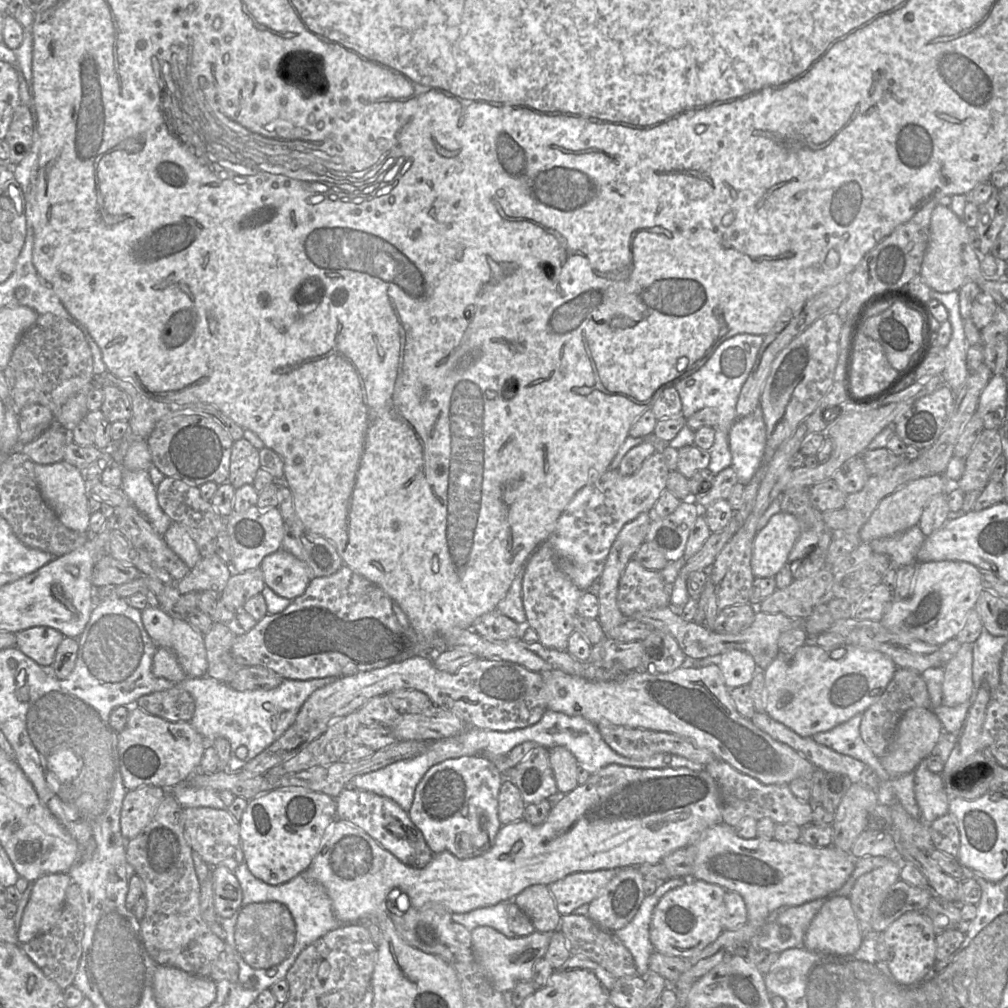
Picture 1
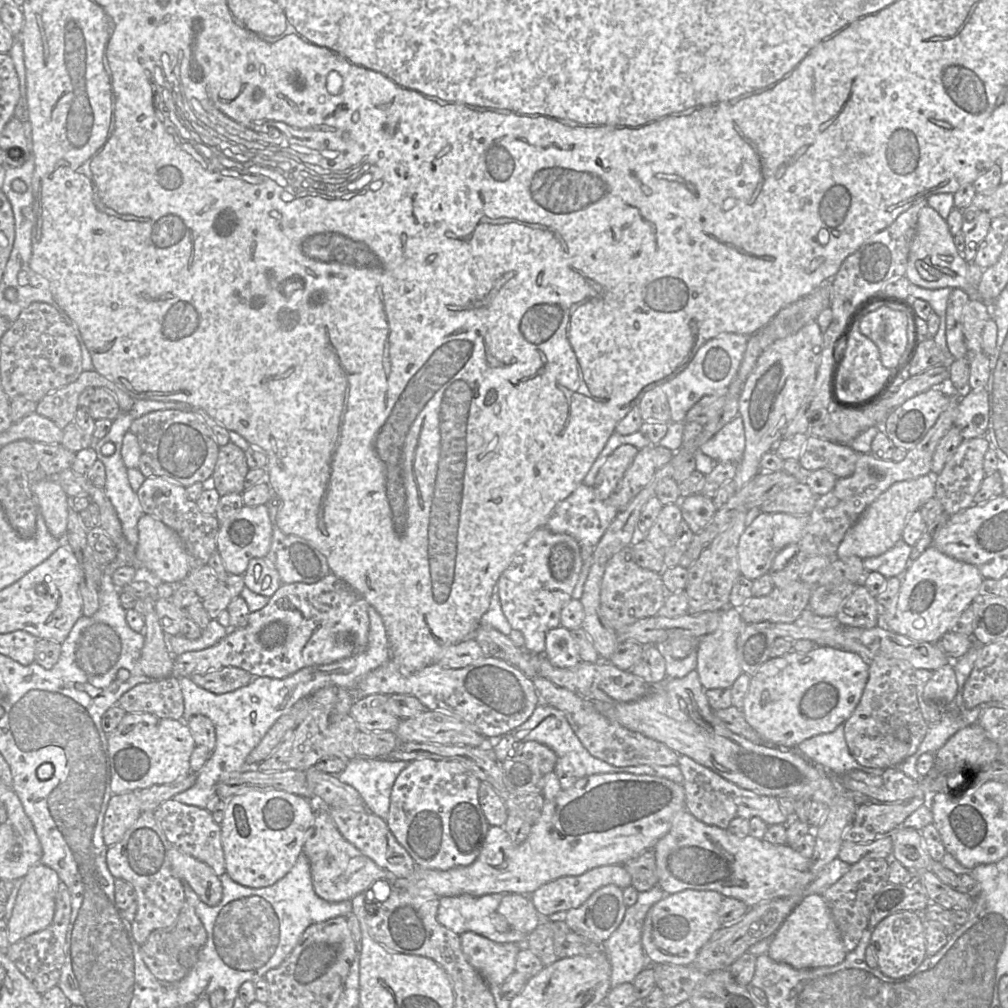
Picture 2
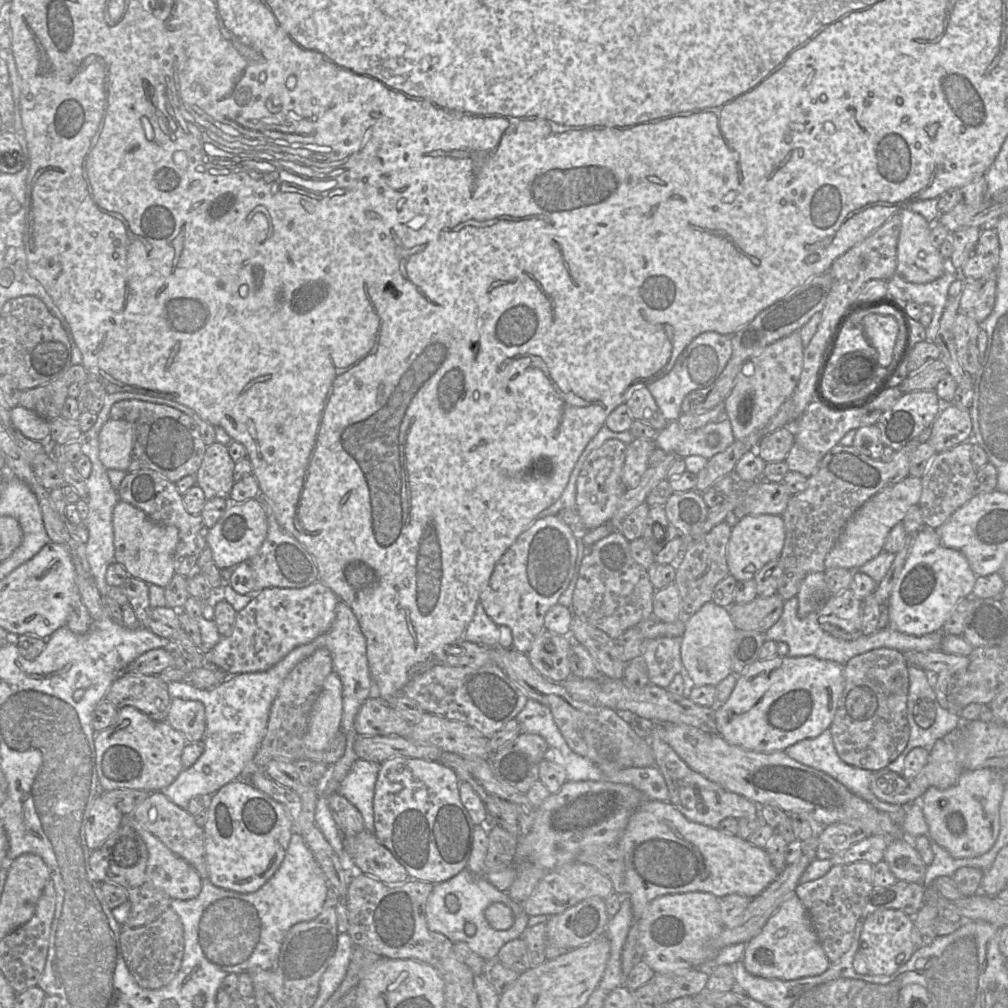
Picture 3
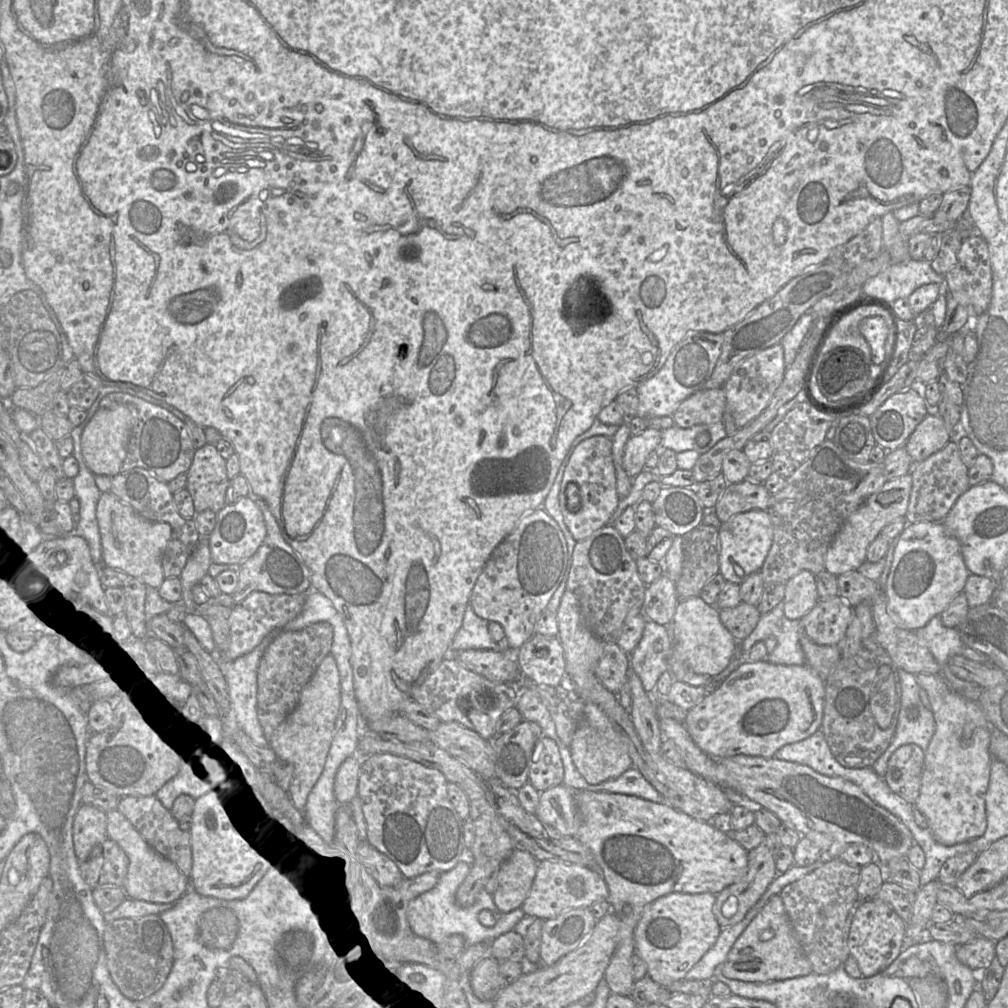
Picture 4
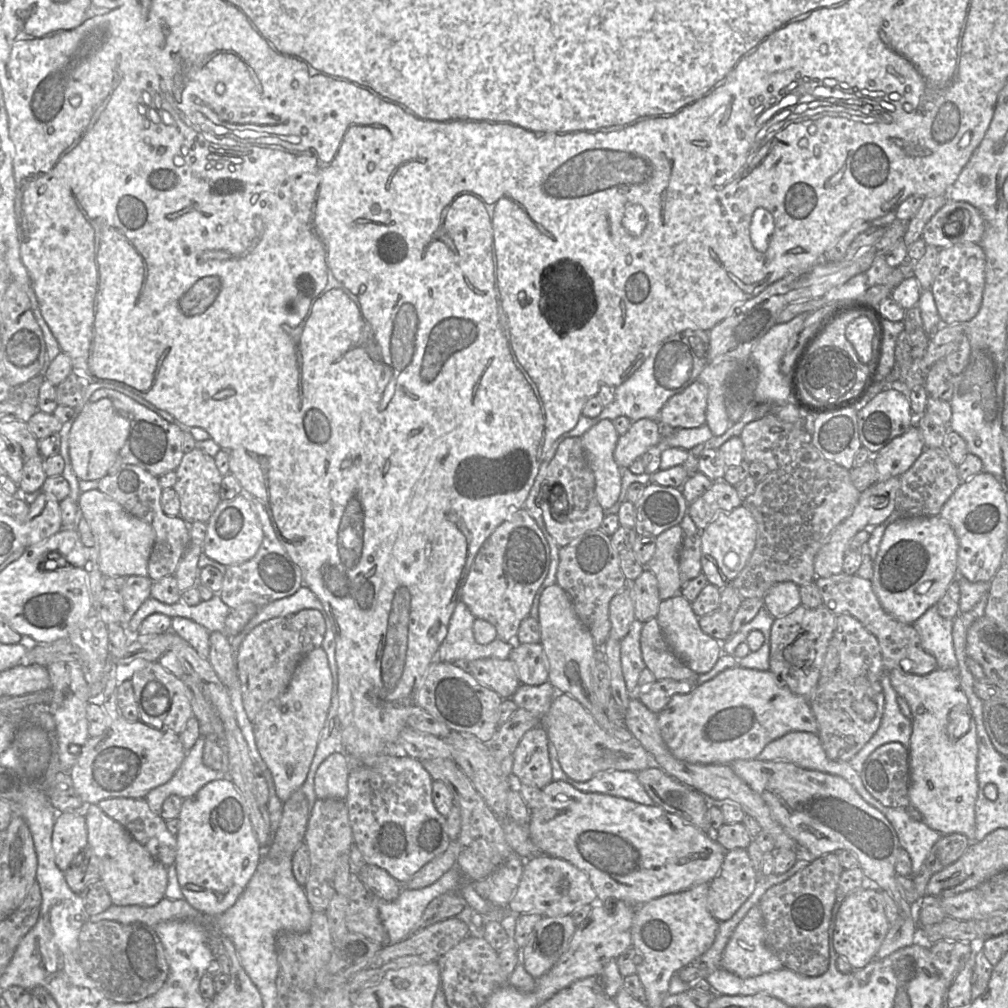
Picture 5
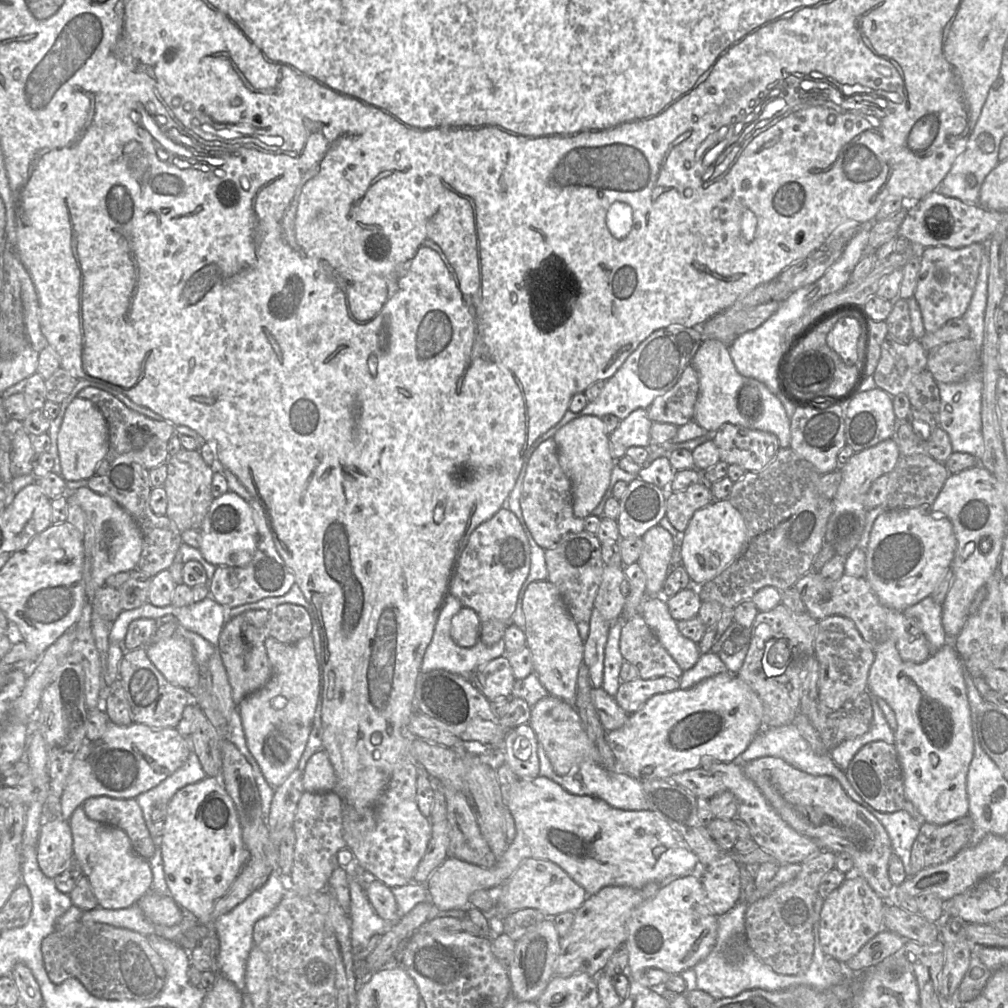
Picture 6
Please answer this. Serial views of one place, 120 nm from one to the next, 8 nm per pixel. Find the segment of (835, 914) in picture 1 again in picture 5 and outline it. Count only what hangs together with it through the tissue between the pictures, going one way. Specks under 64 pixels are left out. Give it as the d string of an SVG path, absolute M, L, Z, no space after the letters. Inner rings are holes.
M758 905L748 911L734 930L724 949L720 967L741 978L784 968L765 943L763 916Z

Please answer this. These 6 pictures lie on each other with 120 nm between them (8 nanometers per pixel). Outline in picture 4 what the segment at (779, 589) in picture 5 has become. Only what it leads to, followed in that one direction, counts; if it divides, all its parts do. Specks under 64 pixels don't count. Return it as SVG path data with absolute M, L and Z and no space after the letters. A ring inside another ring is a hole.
M803 570L785 583L785 595L782 600L785 617L800 620L819 601L816 576Z

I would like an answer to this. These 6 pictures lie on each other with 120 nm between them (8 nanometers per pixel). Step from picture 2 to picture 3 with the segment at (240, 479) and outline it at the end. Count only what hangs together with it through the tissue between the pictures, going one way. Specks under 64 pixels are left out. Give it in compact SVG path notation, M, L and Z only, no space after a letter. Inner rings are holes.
M215 442L206 448L202 463L195 476L196 484L203 490L207 500L211 498L230 499L230 492L234 484L234 466L235 462L229 455L226 445Z

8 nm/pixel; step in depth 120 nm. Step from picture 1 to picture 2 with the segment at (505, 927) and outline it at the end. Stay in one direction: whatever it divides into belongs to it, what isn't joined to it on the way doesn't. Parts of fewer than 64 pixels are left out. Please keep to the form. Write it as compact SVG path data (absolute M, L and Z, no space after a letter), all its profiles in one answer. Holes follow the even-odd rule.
M510 893L487 894L479 897L461 895L439 898L437 920L456 934L474 932L496 943L526 944L528 934L517 930L499 932L491 922L501 900Z

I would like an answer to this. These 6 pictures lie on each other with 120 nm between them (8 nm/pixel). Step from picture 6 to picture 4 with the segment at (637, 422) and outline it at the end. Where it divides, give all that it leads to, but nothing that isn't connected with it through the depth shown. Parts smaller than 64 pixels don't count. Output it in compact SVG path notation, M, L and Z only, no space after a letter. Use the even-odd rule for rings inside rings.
M648 426L640 434L629 437L623 451L623 467L631 478L645 469L651 452L661 449L661 434L661 430Z

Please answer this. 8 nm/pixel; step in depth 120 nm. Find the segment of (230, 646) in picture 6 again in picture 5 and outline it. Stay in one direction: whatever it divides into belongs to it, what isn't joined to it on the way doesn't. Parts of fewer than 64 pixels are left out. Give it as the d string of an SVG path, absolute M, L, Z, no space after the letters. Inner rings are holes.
M305 609L262 622L245 636L235 655L235 662L243 706L252 723L265 706L284 694L298 664L309 652L322 646L325 633L323 614L318 610Z

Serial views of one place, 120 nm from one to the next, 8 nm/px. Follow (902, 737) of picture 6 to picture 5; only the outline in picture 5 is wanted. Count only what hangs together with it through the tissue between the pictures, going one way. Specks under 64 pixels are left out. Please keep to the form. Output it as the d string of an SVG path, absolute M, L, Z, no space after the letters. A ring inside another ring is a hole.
M937 668L927 675L904 673L886 669L890 684L908 704L911 711L912 734L909 750L909 799L923 816L924 823L940 834L959 833L974 840L976 833L975 804L978 795L977 763L978 743L975 720L971 714L968 698L961 686L958 673L954 670ZM956 705L963 705L970 716L970 727L962 737L951 740L948 733L949 712Z

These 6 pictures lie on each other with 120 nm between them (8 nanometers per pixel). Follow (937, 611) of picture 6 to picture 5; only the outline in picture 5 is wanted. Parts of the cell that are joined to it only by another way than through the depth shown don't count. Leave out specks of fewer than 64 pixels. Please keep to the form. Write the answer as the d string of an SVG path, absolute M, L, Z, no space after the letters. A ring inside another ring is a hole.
M931 606L914 624L920 633L923 647L932 654L941 669L957 672L957 659L953 646L953 619L940 616Z

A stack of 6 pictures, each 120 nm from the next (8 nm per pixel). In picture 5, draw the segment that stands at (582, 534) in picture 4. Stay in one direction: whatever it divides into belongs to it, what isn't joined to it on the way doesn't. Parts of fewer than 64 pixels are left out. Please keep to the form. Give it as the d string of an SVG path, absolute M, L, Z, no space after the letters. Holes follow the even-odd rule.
M574 436L561 441L547 465L542 485L553 485L553 509L543 512L547 533L559 547L564 547L587 531L598 529L605 517L604 509L595 495L595 477L588 463L581 437Z

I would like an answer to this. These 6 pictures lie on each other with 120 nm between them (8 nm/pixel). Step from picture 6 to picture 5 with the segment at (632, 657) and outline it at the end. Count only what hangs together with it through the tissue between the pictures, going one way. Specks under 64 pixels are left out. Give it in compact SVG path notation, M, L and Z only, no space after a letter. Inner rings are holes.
M655 618L643 622L640 647L645 666L656 681L674 679L696 684L699 674L672 651Z

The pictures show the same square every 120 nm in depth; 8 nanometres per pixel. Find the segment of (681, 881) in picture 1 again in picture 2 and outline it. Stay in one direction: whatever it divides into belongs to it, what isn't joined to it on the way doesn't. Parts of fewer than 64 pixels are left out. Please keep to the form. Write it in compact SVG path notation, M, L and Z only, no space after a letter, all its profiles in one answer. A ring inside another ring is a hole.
M659 886L639 892L636 903L627 908L620 926L603 942L603 947L611 964L611 987L628 982L632 983L635 977L649 964L642 946L643 924L649 909L665 895Z

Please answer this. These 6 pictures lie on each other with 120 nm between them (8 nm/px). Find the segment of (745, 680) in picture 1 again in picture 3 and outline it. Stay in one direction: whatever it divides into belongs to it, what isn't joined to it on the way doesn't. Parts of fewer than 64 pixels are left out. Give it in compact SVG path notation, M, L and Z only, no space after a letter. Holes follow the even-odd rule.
M705 603L696 613L685 617L685 631L680 637L683 668L695 686L717 686L732 671L734 639L737 632L728 608Z

